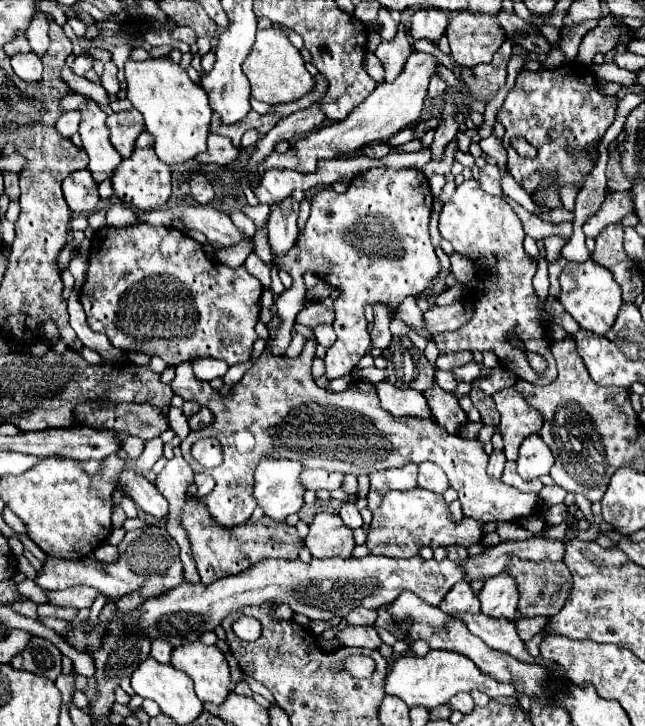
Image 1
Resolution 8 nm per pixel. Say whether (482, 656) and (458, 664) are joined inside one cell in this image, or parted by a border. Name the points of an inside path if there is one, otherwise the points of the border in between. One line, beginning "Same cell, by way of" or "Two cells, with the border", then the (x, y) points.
Two cells, with the border (431, 650), (461, 653), (468, 657), (468, 659), (471, 659), (482, 671), (492, 675), (498, 681), (513, 683), (517, 693)

